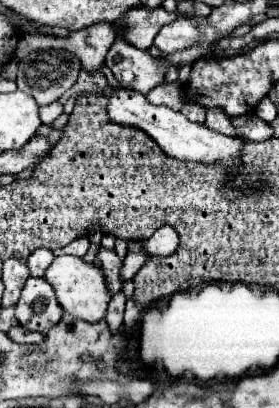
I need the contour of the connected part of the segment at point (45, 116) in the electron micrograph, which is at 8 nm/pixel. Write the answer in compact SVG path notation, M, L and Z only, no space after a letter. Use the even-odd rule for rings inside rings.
M60 101L52 103L52 105L46 105L46 107L40 107L40 119L44 125L52 125L56 117L60 117L64 113L64 105Z

